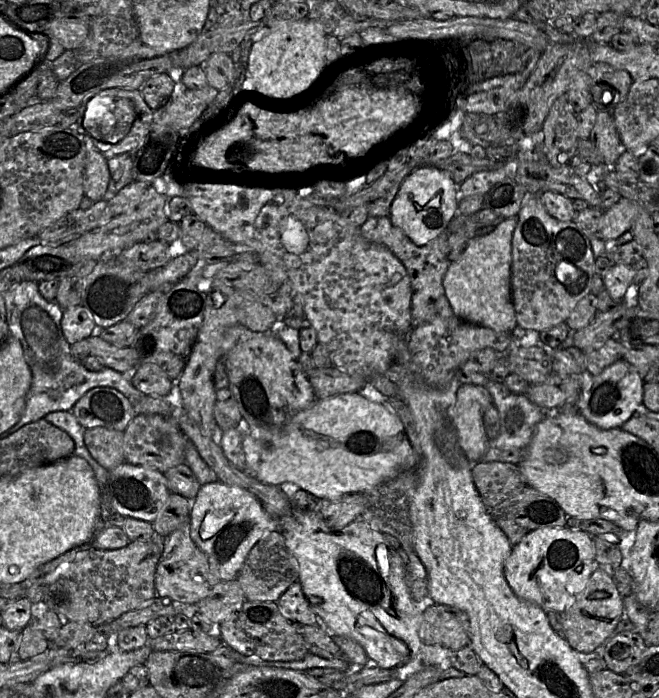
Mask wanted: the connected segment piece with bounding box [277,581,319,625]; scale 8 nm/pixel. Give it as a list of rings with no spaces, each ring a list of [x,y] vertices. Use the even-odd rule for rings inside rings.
[[[299,581],[291,585],[277,601],[283,616],[294,623],[318,625],[319,617],[311,609]]]

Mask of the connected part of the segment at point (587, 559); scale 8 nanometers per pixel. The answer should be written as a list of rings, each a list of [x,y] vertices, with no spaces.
[[[567,526],[547,527],[529,532],[518,544],[512,546],[511,553],[505,561],[504,575],[509,587],[518,598],[537,605],[545,612],[564,613],[584,590],[591,574],[598,568],[592,536]]]

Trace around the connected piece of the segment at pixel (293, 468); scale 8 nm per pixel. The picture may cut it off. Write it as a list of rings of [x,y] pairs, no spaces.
[[[356,393],[316,398],[309,407],[295,413],[277,430],[246,430],[242,439],[247,472],[269,485],[293,483],[320,499],[366,492],[403,472],[416,472],[418,455],[400,418],[387,406]]]

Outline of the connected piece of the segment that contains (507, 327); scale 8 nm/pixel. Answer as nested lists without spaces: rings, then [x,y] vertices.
[[[517,216],[504,219],[490,233],[470,240],[460,256],[450,263],[443,287],[454,314],[460,319],[501,333],[511,333],[516,328],[511,290],[512,238],[516,225]]]

